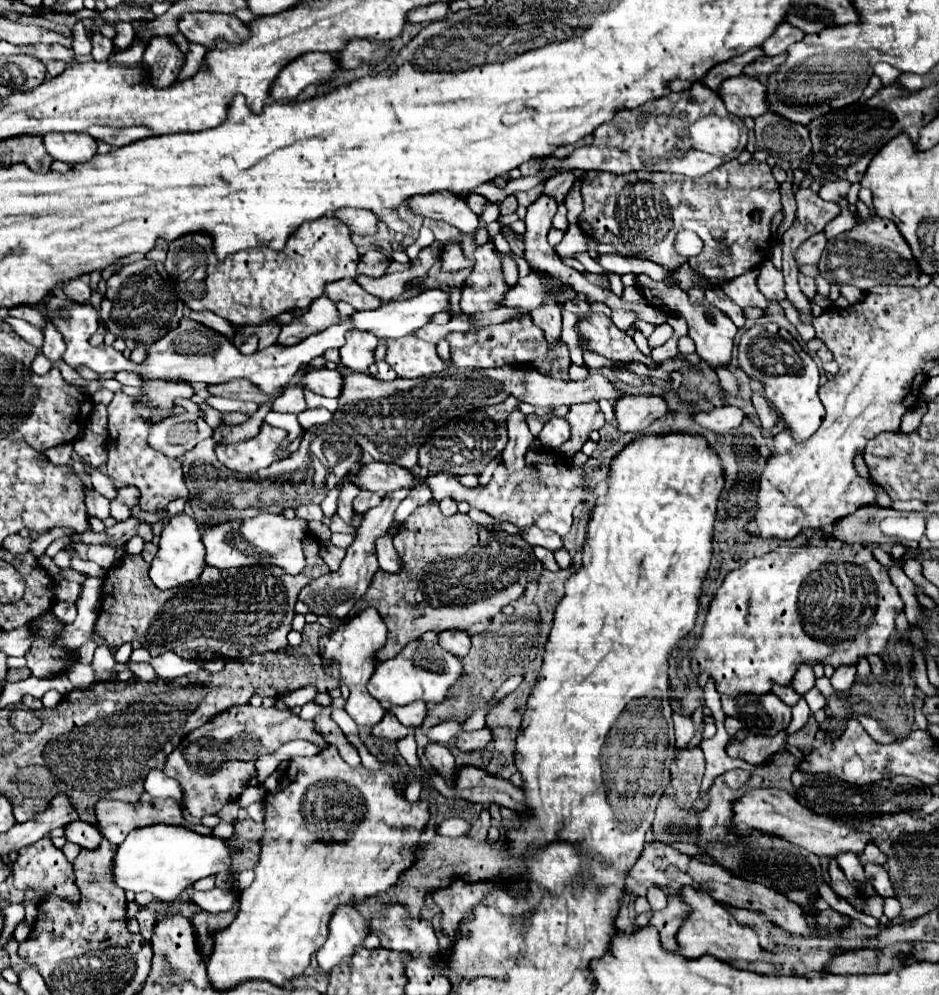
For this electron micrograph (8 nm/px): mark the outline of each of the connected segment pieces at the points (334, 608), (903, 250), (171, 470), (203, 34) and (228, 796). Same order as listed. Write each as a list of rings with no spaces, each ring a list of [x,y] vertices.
[[[395,491],[395,493],[389,493],[383,497],[381,505],[379,507],[373,507],[369,509],[367,513],[363,513],[363,519],[361,519],[361,525],[357,527],[357,533],[355,533],[355,539],[353,543],[347,547],[347,555],[345,559],[341,561],[341,567],[329,575],[323,575],[315,581],[311,581],[301,593],[299,593],[299,599],[295,603],[295,613],[315,613],[315,615],[327,615],[327,617],[347,617],[347,613],[351,611],[351,607],[363,597],[363,593],[367,591],[373,575],[377,573],[379,569],[379,563],[377,563],[377,551],[375,551],[375,541],[383,535],[387,535],[387,529],[389,525],[393,523],[393,515],[395,515],[395,509],[399,507],[399,503],[407,497],[409,491]]]
[[[873,217],[859,219],[859,225],[843,235],[829,239],[821,259],[819,259],[821,275],[835,285],[855,285],[861,291],[867,291],[873,285],[915,285],[921,269],[917,269],[917,259],[909,249],[909,243],[901,237],[901,231],[893,221]]]
[[[133,399],[123,401],[123,403],[111,403],[109,405],[109,437],[107,437],[107,473],[113,481],[119,481],[123,485],[135,485],[141,491],[139,505],[141,509],[155,513],[157,509],[165,509],[169,501],[187,497],[189,491],[183,483],[183,471],[181,471],[181,461],[179,459],[169,459],[167,455],[155,451],[149,443],[149,429],[159,417],[153,417],[145,421],[143,417],[137,415],[137,409],[133,405]]]
[[[187,13],[179,21],[179,31],[189,41],[201,43],[207,49],[211,49],[215,41],[241,43],[251,37],[247,23],[239,21],[235,15],[223,13]]]
[[[235,705],[221,715],[213,717],[201,729],[195,729],[185,737],[185,741],[167,757],[163,767],[167,777],[179,781],[183,789],[185,809],[201,819],[205,815],[217,815],[217,811],[229,803],[237,801],[245,787],[259,785],[255,761],[261,755],[275,753],[283,743],[293,739],[311,741],[319,749],[327,749],[329,743],[323,739],[319,731],[315,731],[315,721],[303,721],[289,709],[277,707],[251,707],[251,705]]]

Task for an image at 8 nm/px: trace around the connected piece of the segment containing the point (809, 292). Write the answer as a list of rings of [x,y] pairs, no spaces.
[[[799,275],[799,287],[801,287],[801,291],[803,291],[803,295],[809,299],[809,301],[813,301],[813,297],[815,297],[815,281],[813,281],[813,277],[805,277],[805,275]]]

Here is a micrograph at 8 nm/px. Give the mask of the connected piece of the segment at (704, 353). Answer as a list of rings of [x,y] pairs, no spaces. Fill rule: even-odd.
[[[683,301],[681,315],[689,325],[689,337],[695,341],[701,359],[711,367],[727,365],[731,359],[733,339],[737,335],[735,323],[709,301]]]

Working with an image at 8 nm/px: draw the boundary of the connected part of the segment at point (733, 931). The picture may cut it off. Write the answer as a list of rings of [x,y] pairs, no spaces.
[[[685,887],[681,891],[683,901],[691,905],[691,915],[687,921],[681,925],[677,933],[677,941],[681,945],[681,955],[687,959],[697,959],[705,953],[711,953],[713,957],[721,961],[735,961],[735,959],[745,959],[745,961],[771,961],[775,955],[759,945],[759,937],[751,925],[739,923],[719,901],[713,901],[713,897],[695,891],[693,887]]]

